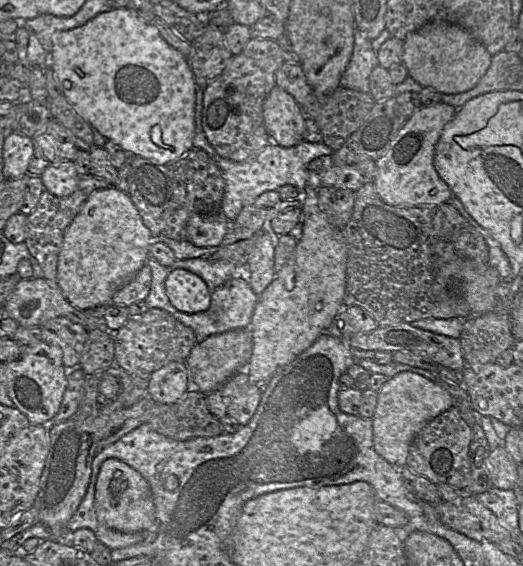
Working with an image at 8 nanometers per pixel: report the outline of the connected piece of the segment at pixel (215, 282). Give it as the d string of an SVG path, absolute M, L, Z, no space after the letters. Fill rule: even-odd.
M201 257L176 260L168 268L170 272L177 268L186 269L202 278L208 288L214 291L230 279L243 278L244 269L247 269L248 266L246 265L245 268L239 268L225 260L210 262L207 258Z

